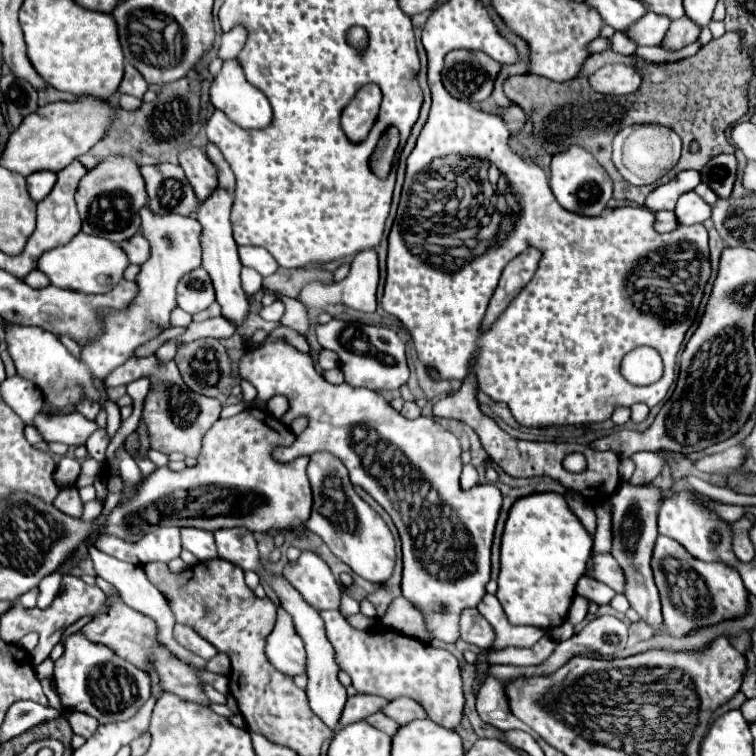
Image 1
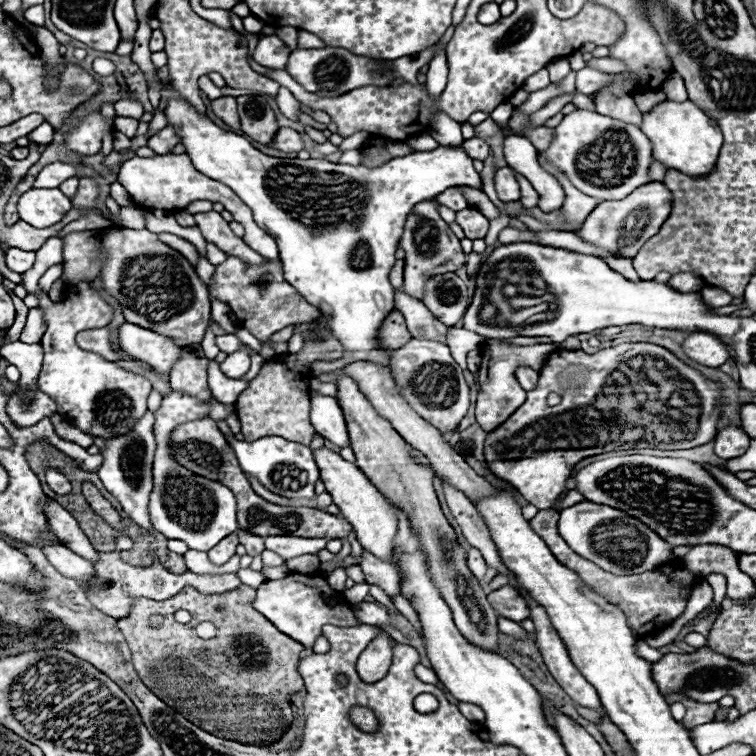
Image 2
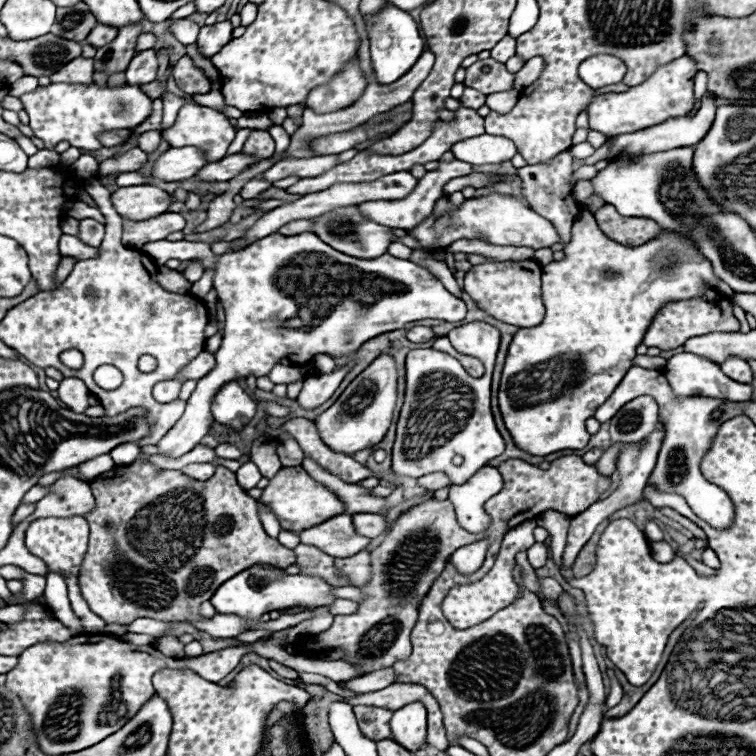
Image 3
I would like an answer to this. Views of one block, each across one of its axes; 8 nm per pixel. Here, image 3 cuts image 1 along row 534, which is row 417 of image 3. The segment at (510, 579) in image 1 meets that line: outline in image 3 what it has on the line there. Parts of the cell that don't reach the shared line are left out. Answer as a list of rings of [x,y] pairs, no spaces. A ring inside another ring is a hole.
[[[582,212],[580,218],[574,222],[572,226],[572,240],[564,246],[564,254],[566,258],[560,260],[560,262],[552,262],[548,266],[544,266],[544,274],[542,274],[542,296],[544,296],[544,306],[546,306],[546,316],[542,320],[542,324],[538,326],[532,326],[532,328],[520,328],[516,334],[514,334],[514,340],[508,348],[508,356],[506,356],[506,366],[504,366],[504,374],[502,374],[502,384],[500,384],[500,394],[498,394],[498,400],[500,400],[500,412],[502,412],[502,418],[504,418],[504,424],[508,426],[516,446],[528,454],[534,454],[534,456],[546,456],[546,454],[552,454],[552,452],[558,452],[558,450],[580,450],[584,448],[588,442],[590,442],[590,434],[586,432],[586,420],[594,416],[596,408],[600,404],[604,404],[604,400],[608,400],[608,396],[614,392],[616,384],[620,384],[620,380],[624,378],[624,372],[628,372],[628,368],[632,366],[632,360],[636,356],[636,348],[642,344],[642,336],[646,332],[646,328],[650,326],[652,318],[656,316],[656,312],[662,308],[662,304],[666,302],[672,302],[672,300],[688,300],[688,298],[696,298],[700,292],[706,292],[706,288],[716,288],[720,278],[714,276],[714,270],[712,270],[712,264],[698,252],[698,248],[678,236],[678,234],[672,234],[672,232],[662,232],[660,238],[656,240],[650,240],[648,244],[644,246],[622,246],[618,242],[612,242],[610,238],[606,238],[594,216],[590,212]],[[606,272],[616,272],[614,278],[606,278]]]

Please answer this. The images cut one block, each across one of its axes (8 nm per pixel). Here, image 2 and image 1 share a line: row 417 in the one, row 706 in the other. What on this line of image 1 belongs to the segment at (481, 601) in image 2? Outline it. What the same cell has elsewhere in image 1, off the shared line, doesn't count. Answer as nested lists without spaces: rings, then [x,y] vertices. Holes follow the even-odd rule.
[[[368,694],[350,696],[346,706],[344,706],[344,712],[340,716],[340,726],[348,726],[348,724],[364,720],[366,716],[378,712],[386,702],[388,700],[380,698],[380,696],[368,696]]]

